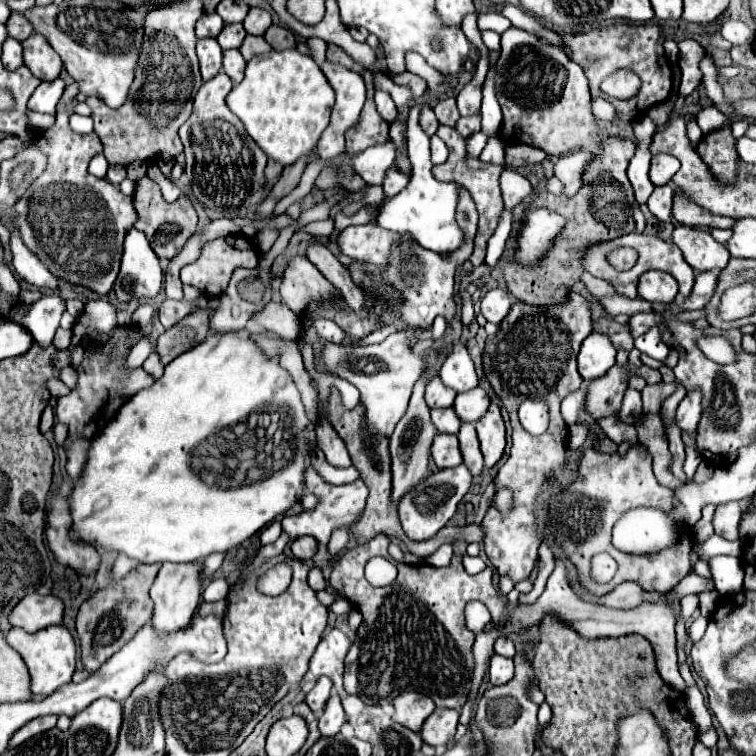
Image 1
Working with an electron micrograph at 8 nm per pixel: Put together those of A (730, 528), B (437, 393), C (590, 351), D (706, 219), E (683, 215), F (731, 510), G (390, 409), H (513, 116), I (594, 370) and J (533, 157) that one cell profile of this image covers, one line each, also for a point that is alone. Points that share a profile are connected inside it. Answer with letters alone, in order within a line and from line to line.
A F
B
C I
D E
G
H
J

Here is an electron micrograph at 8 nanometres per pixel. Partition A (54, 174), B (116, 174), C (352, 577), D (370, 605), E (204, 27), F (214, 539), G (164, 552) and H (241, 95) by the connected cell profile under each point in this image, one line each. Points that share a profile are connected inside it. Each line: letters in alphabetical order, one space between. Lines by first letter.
A
B
C D
E
F G
H

